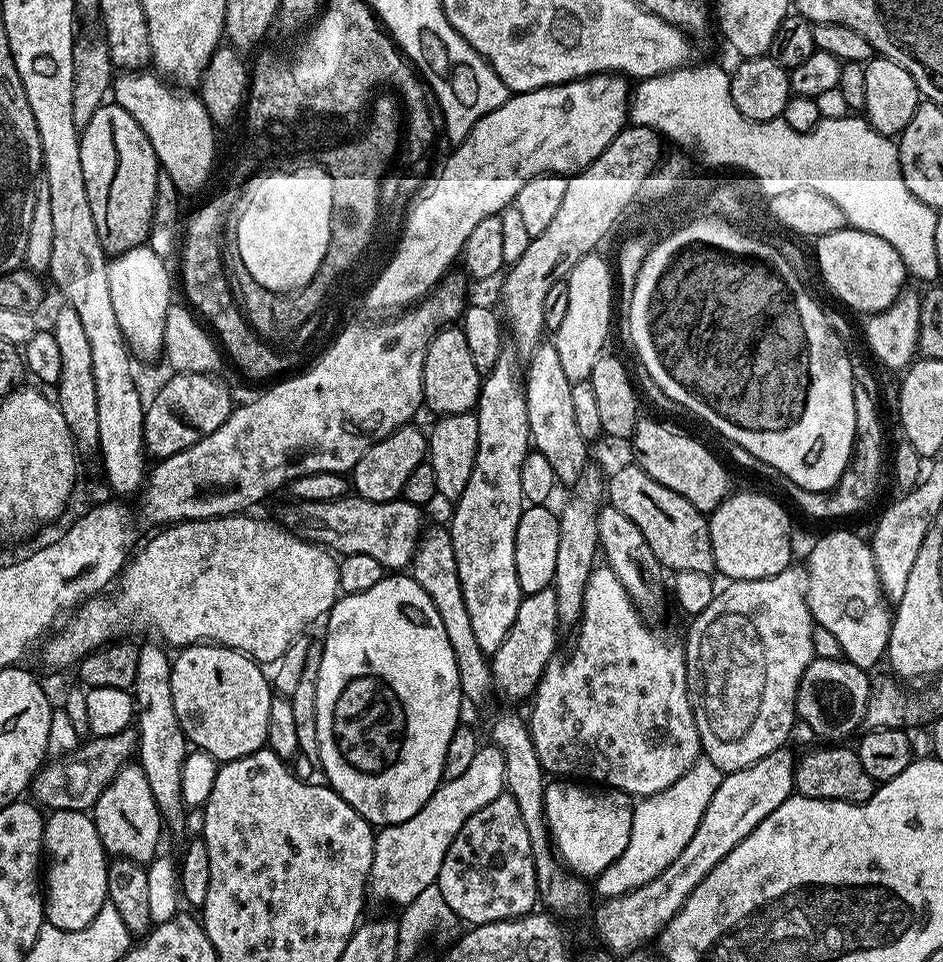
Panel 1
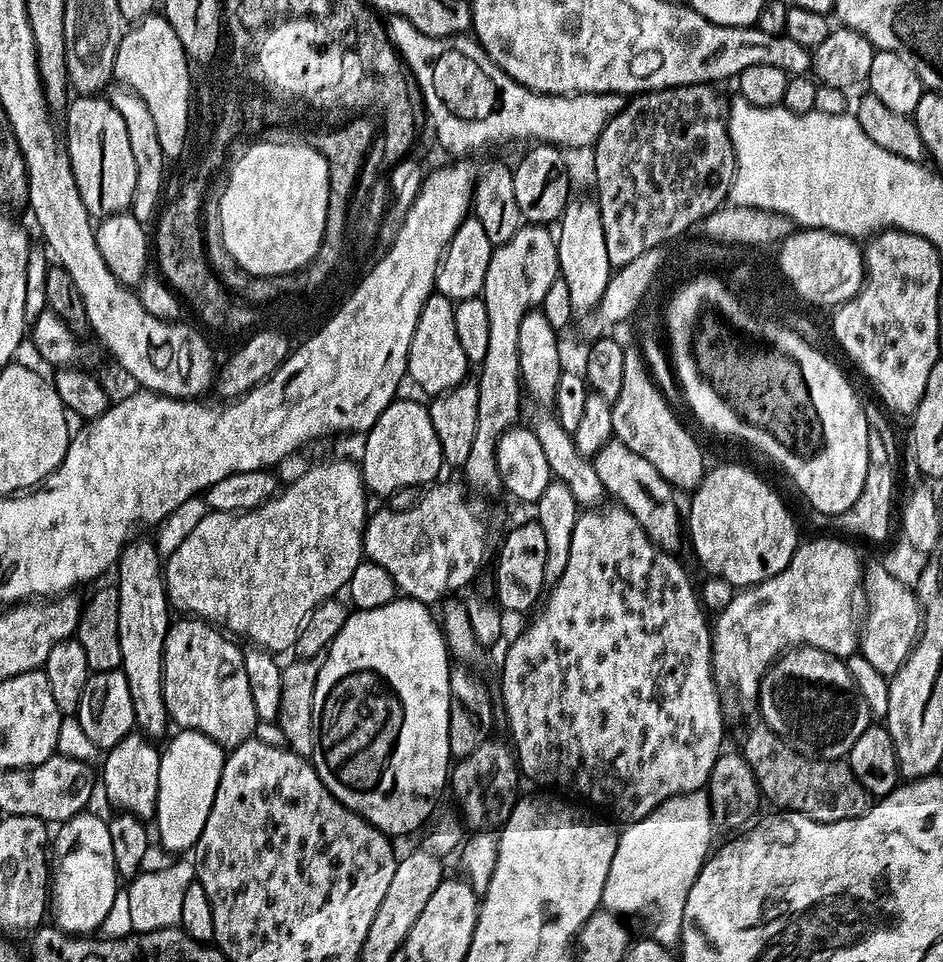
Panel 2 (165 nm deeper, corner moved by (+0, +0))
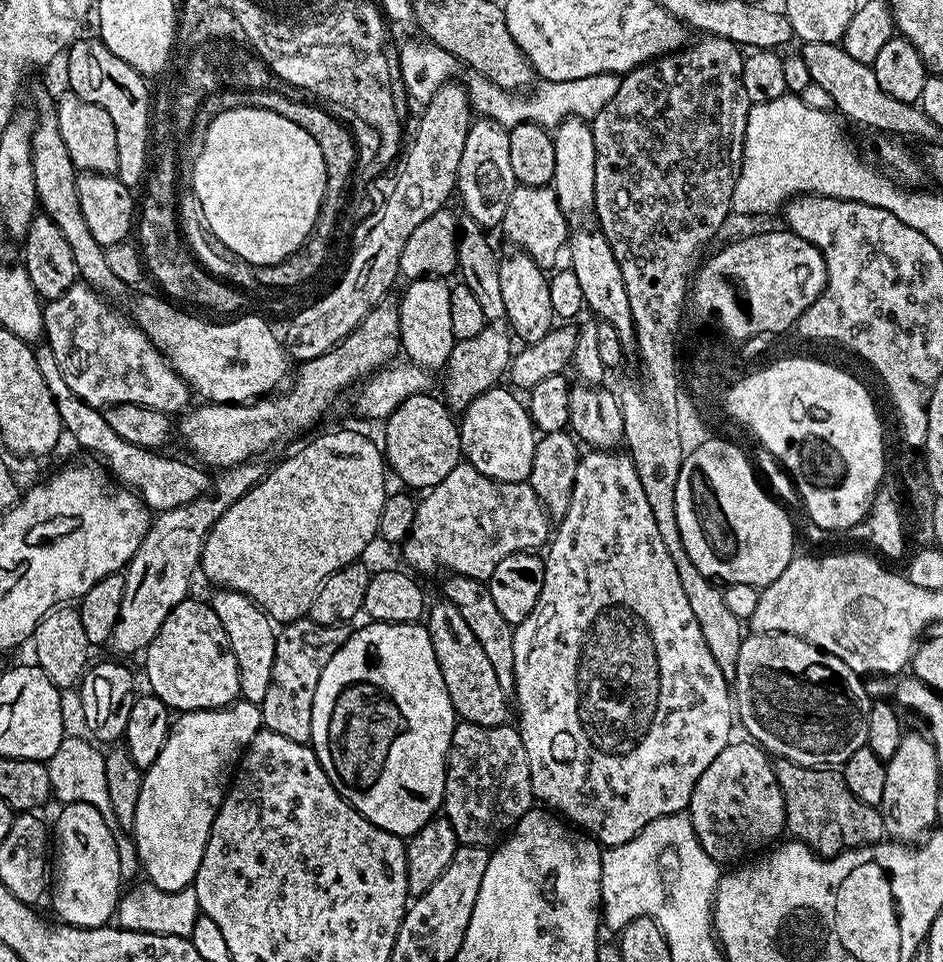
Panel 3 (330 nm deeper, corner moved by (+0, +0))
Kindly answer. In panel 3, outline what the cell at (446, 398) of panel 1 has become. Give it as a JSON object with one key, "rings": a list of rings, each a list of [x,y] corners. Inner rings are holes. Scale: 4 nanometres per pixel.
{"rings":[[[435,276],[411,281],[408,289],[398,299],[400,310],[400,347],[403,355],[418,366],[429,370],[443,369],[450,358],[450,350],[456,345],[454,329],[450,327],[449,281]]]}

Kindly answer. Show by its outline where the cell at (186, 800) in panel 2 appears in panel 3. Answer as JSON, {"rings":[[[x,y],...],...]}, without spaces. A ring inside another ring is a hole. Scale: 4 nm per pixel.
{"rings":[[[243,698],[227,708],[182,712],[175,717],[162,746],[162,754],[158,754],[144,772],[142,794],[138,794],[138,810],[134,810],[134,826],[130,829],[147,883],[156,884],[158,890],[173,892],[195,877],[197,863],[204,853],[204,841],[212,829],[212,817],[220,807],[222,790],[227,789],[230,783],[230,766],[244,755],[246,742],[252,739],[253,732],[261,731],[261,728],[259,707]]]}

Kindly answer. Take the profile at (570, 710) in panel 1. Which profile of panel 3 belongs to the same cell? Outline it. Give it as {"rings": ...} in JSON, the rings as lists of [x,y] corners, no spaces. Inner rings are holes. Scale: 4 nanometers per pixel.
{"rings":[[[620,450],[585,451],[578,462],[578,474],[574,478],[574,494],[570,494],[570,510],[566,510],[566,514],[558,522],[557,528],[560,529],[557,532],[555,529],[554,535],[546,548],[548,556],[546,555],[544,560],[542,594],[538,594],[538,602],[534,606],[534,610],[530,610],[530,614],[525,620],[521,624],[515,625],[514,628],[514,712],[515,715],[516,712],[520,715],[518,727],[522,738],[522,746],[526,746],[526,762],[530,762],[530,786],[532,787],[533,797],[545,809],[559,814],[565,821],[571,822],[577,829],[583,830],[587,835],[591,836],[597,844],[609,849],[630,842],[641,830],[646,826],[650,826],[650,822],[675,812],[684,812],[687,809],[698,778],[702,778],[706,766],[710,766],[710,762],[714,762],[714,758],[718,758],[718,754],[722,754],[722,750],[733,739],[734,696],[730,691],[729,680],[722,674],[722,670],[718,670],[718,662],[714,662],[710,649],[707,648],[706,642],[702,639],[702,626],[698,626],[698,621],[696,621],[693,612],[690,610],[690,601],[686,599],[686,593],[682,590],[682,581],[678,579],[678,570],[674,570],[674,558],[670,558],[670,550],[666,550],[666,542],[662,542],[662,534],[658,534],[658,526],[654,523],[654,514],[650,510],[650,502],[646,502],[646,494],[642,490],[642,482],[638,482],[638,474],[631,456]]]}

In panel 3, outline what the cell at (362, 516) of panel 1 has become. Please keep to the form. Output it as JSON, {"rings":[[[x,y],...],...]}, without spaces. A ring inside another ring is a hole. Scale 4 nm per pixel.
{"rings":[[[461,462],[454,470],[450,470],[450,474],[446,474],[442,482],[427,489],[423,496],[424,501],[421,499],[416,505],[412,530],[402,544],[404,560],[409,564],[407,567],[417,568],[412,569],[417,573],[432,572],[435,568],[448,568],[444,570],[457,576],[487,582],[490,574],[494,574],[494,566],[498,566],[502,558],[510,558],[510,554],[515,552],[540,550],[549,543],[548,511],[542,506],[538,494],[534,494],[534,490],[526,482],[523,484],[498,482],[479,472],[474,465]]]}

